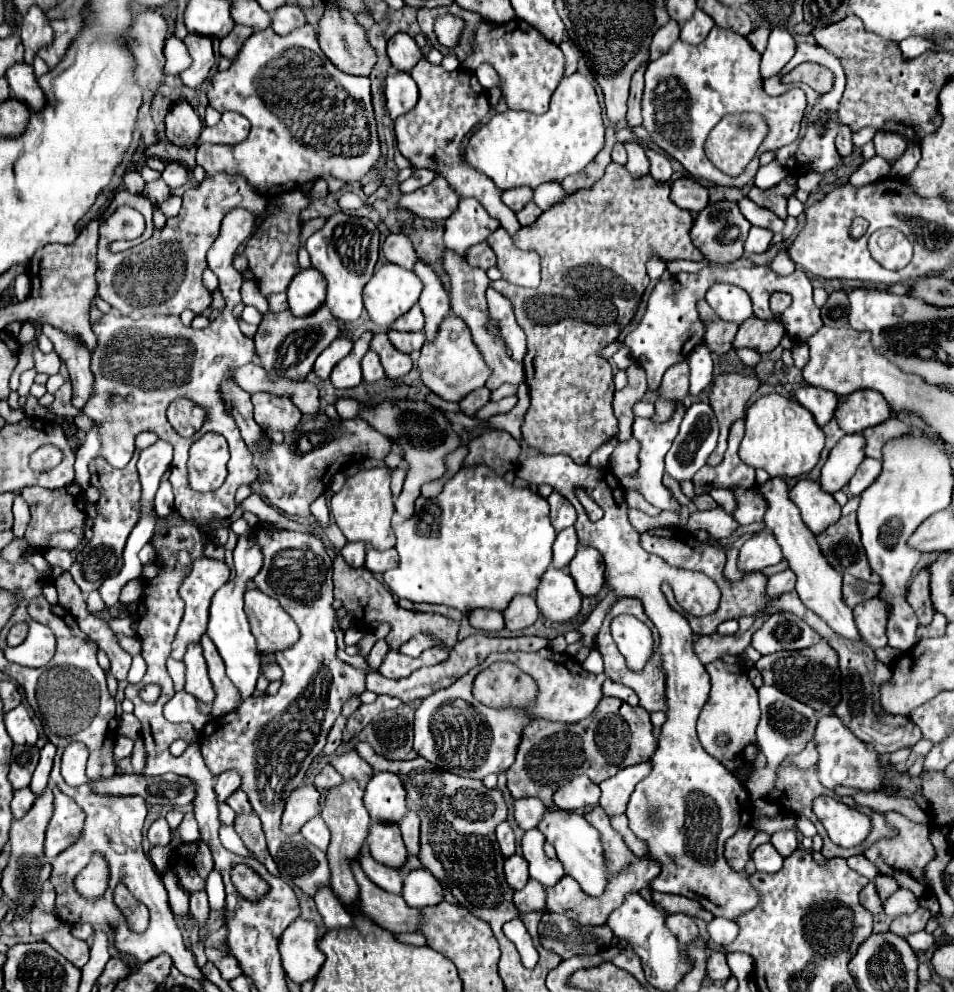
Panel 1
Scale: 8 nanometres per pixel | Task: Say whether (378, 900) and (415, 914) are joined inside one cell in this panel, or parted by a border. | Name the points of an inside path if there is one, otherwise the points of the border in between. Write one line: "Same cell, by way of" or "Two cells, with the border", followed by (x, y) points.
Same cell, by way of (395, 916)

